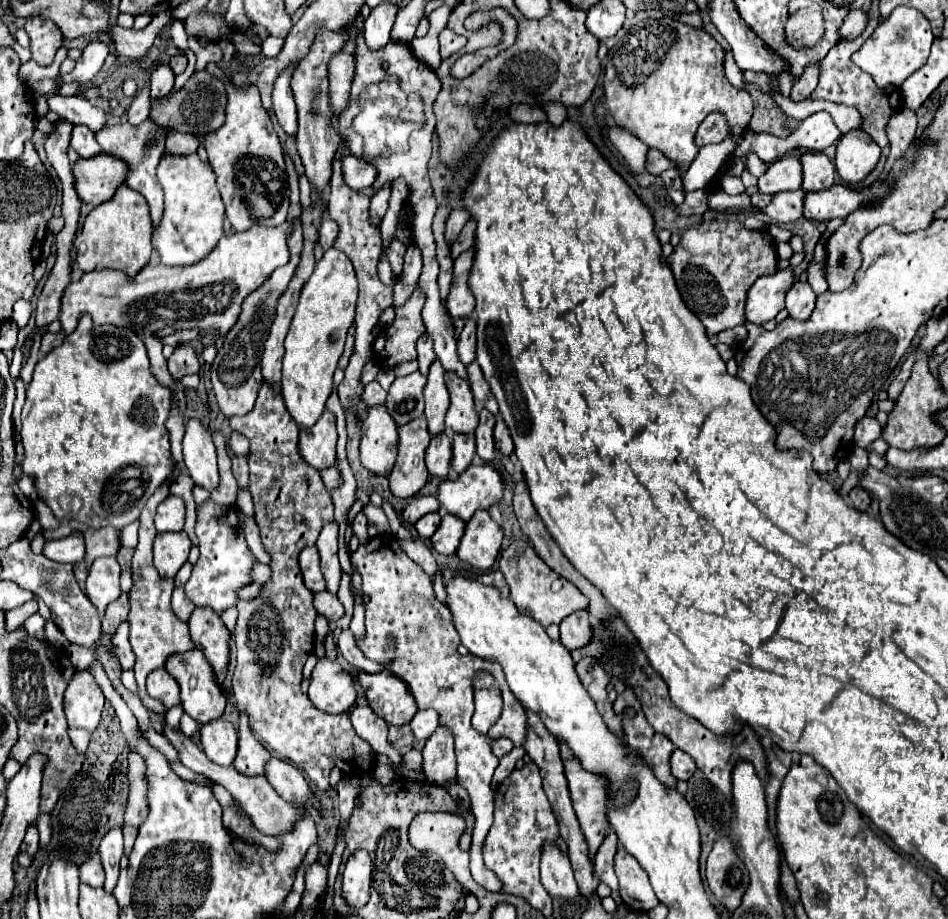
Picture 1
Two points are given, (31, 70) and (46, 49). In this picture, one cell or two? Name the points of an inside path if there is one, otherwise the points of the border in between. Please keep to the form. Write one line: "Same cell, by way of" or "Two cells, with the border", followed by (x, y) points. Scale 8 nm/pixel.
Two cells, with the border (31, 58), (40, 66), (50, 66), (54, 62), (57, 51), (61, 46)

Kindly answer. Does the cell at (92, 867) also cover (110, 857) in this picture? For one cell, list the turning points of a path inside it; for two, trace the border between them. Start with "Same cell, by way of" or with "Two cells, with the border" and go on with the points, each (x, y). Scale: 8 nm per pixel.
Two cells, with the border (98, 852), (100, 854), (102, 865), (105, 871), (105, 881), (103, 884), (103, 888)

